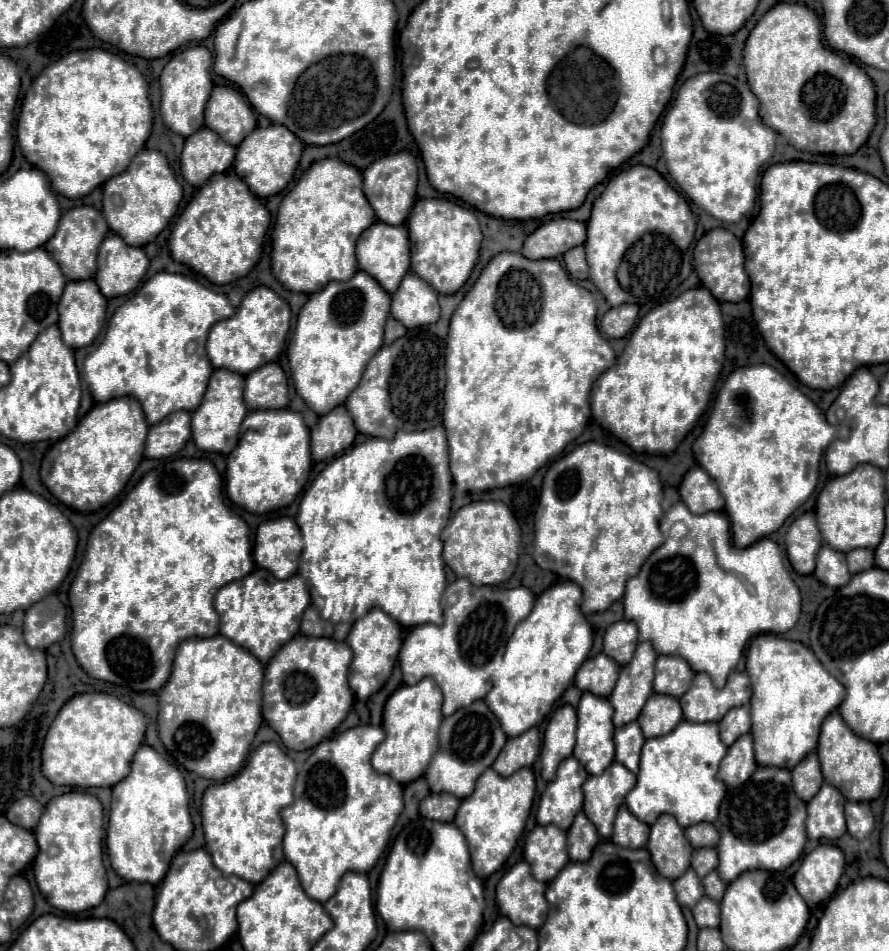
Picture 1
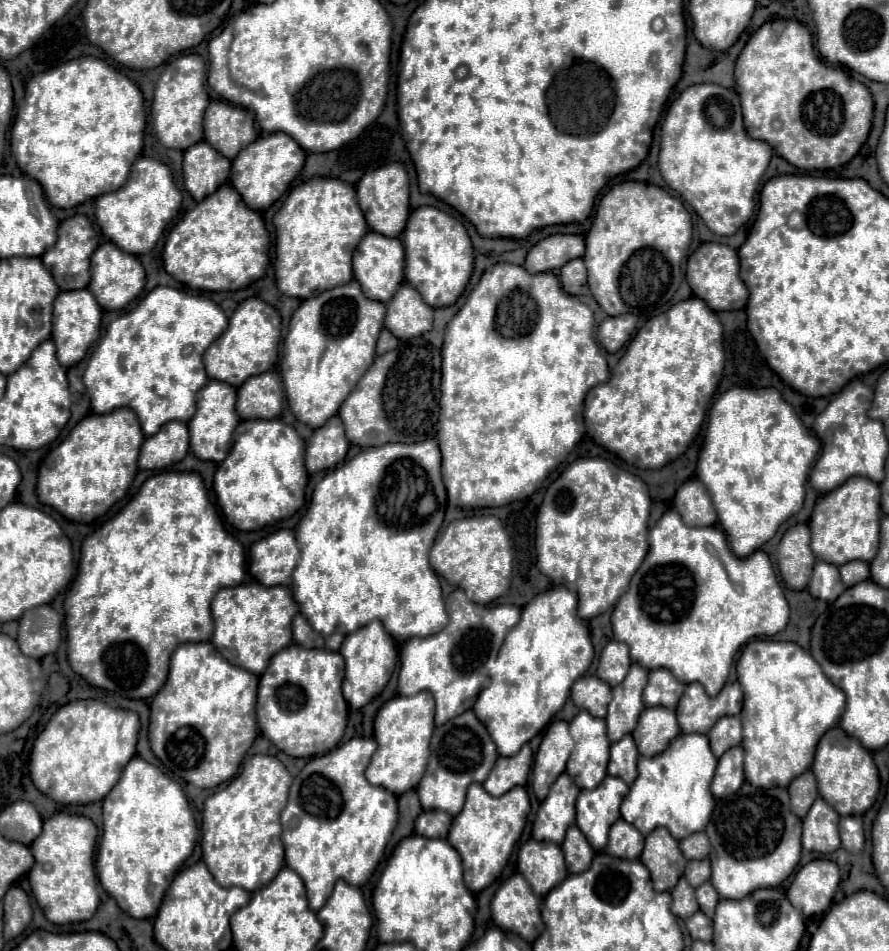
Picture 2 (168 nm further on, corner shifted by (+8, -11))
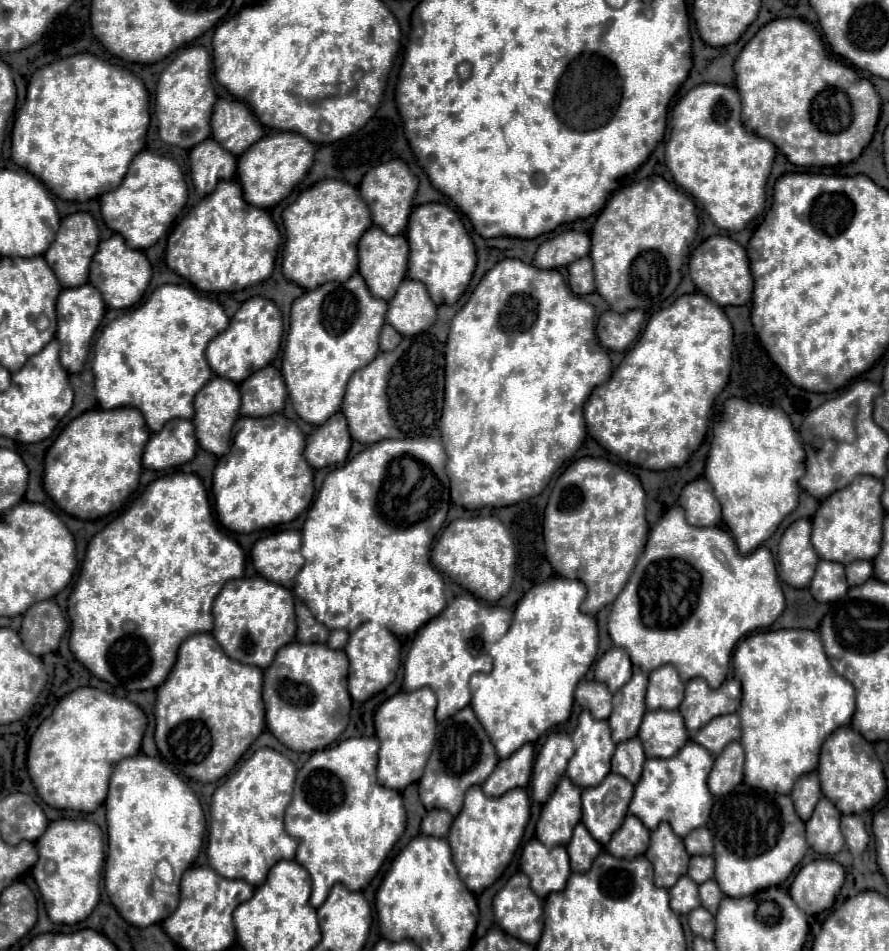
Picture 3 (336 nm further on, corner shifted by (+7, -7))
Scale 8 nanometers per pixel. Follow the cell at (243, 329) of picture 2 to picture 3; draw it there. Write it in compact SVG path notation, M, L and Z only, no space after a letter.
M251 297L239 307L235 317L231 319L231 325L209 343L207 361L215 375L233 383L241 383L243 379L247 379L275 359L281 345L281 333L283 323L277 305L263 297Z

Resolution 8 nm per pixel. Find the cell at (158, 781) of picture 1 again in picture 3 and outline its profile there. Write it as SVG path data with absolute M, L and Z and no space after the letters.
M137 753L115 765L105 809L109 840L109 853L105 861L105 891L127 923L135 927L161 923L179 905L179 879L201 851L205 833L205 815L201 803L193 789L157 757Z

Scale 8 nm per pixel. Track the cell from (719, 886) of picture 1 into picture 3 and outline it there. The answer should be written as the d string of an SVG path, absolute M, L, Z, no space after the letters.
M709 879L709 881L701 883L701 885L699 885L699 895L701 895L703 907L705 907L707 911L711 911L711 913L717 913L717 907L719 907L719 903L721 903L721 899L723 899L723 893L721 893L717 881L715 881L715 879Z

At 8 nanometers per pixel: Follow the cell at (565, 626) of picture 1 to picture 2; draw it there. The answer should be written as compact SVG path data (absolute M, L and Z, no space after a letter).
M552 587L540 595L536 595L524 609L520 623L506 635L498 652L496 661L486 661L488 685L482 689L474 703L474 713L494 739L500 755L514 755L524 743L528 743L538 731L542 731L550 719L562 709L564 701L570 695L572 683L586 673L592 663L594 649L590 641L590 631L586 623L576 615L578 597L568 587Z

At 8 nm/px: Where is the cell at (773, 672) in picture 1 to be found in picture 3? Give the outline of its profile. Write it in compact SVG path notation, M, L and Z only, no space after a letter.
M811 629L751 633L735 649L733 669L743 689L739 717L745 749L745 783L789 795L801 775L817 769L819 751L827 735L851 723L855 689L833 671L819 633Z

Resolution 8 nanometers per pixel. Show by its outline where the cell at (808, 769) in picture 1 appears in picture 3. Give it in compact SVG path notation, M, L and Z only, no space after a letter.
M813 771L813 773L803 775L803 777L795 783L795 787L793 787L793 791L791 791L791 799L793 799L793 803L795 803L795 813L797 813L803 821L807 821L807 819L811 817L811 813L813 813L815 803L819 801L819 797L821 797L821 787L819 787L819 777L817 777L817 773Z

